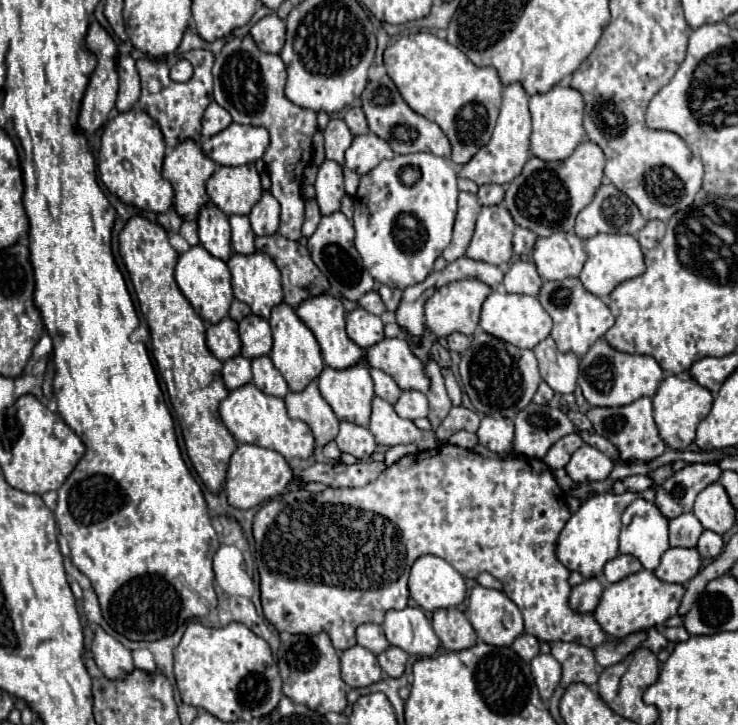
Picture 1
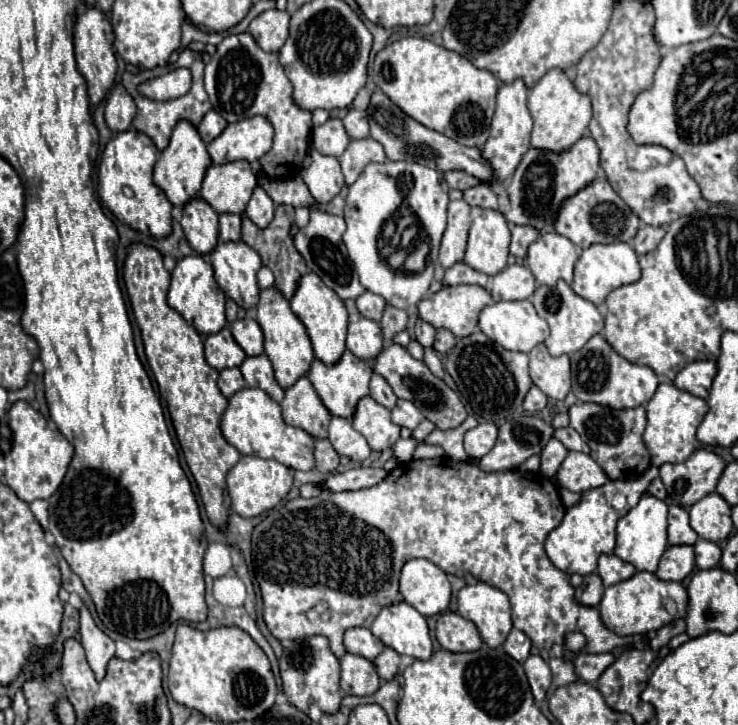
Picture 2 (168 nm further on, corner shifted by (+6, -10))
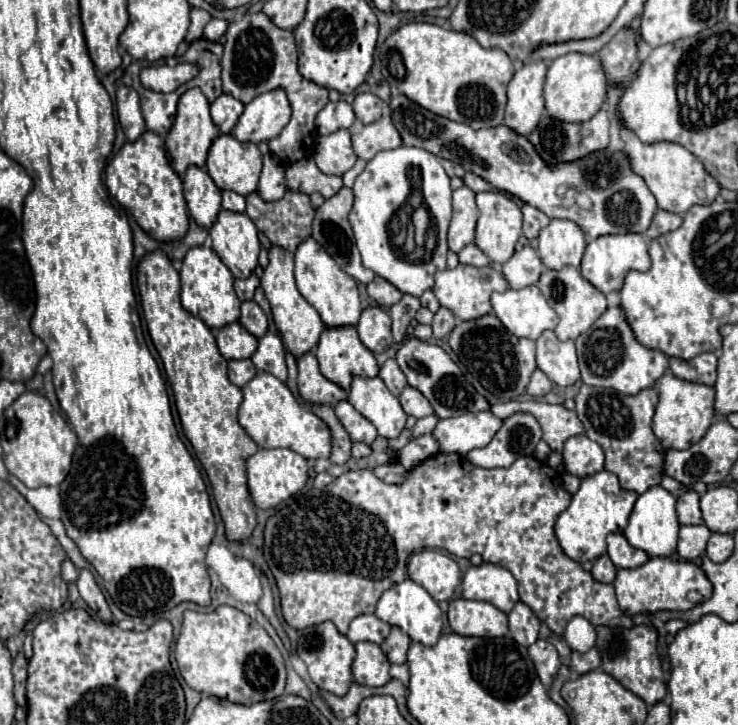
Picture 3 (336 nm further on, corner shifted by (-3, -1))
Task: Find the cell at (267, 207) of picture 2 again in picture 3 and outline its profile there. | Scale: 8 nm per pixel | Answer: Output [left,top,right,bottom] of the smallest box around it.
[258,155,286,201]

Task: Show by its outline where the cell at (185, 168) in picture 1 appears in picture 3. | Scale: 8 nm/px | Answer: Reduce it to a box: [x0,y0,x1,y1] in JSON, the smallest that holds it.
[166,89,220,177]

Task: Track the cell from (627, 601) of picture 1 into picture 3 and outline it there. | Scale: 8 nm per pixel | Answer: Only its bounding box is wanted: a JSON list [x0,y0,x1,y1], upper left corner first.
[614,557,712,617]

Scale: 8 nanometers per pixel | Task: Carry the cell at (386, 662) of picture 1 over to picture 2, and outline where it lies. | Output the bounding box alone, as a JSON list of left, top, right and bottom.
[375,648,401,680]

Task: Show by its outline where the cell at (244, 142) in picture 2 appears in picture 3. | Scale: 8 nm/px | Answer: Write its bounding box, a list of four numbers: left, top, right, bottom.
[232,89,290,143]

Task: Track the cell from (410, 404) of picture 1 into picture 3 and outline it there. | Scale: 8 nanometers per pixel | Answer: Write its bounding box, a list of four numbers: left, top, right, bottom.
[400,387,434,419]

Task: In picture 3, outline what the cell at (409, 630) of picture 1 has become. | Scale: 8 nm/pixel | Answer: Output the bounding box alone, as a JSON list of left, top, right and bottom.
[374,579,442,647]

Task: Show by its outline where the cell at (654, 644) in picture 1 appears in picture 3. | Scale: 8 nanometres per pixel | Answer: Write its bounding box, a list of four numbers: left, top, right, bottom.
[264,453,634,635]

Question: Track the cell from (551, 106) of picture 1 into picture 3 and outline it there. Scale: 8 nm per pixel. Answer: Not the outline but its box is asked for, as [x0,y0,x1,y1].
[544,53,606,121]

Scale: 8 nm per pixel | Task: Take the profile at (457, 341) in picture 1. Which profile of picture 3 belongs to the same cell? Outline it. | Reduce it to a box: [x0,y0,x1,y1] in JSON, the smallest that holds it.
[432,307,458,339]

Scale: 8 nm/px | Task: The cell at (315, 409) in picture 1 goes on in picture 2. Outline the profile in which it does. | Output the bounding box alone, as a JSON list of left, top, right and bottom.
[281,376,331,438]

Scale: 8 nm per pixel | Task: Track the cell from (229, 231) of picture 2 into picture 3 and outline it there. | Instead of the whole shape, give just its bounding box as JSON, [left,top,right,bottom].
[222,191,246,213]

